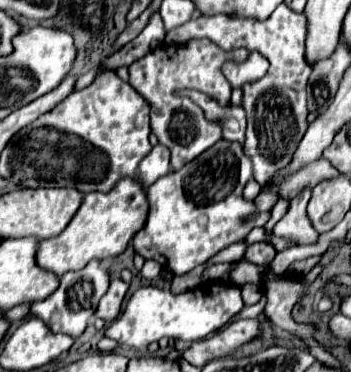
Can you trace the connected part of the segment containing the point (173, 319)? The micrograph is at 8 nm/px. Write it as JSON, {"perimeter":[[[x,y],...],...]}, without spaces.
{"perimeter":[[[214,282],[212,286],[200,286],[178,296],[156,286],[146,286],[136,292],[140,292],[136,302],[132,304],[130,298],[120,318],[106,328],[108,338],[126,344],[134,350],[146,350],[150,342],[156,342],[160,338],[178,338],[188,342],[202,340],[208,334],[216,332],[222,324],[226,324],[234,314],[238,314],[244,308],[240,288],[220,282]]]}

